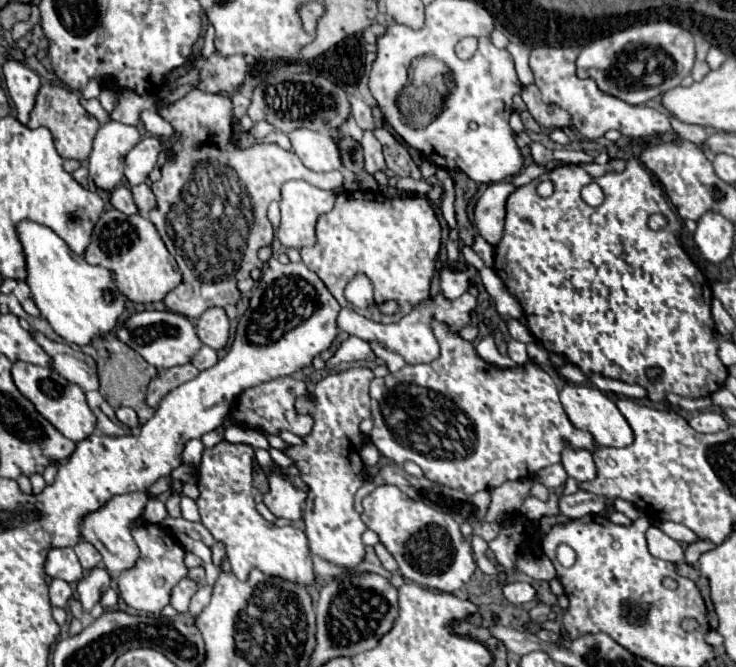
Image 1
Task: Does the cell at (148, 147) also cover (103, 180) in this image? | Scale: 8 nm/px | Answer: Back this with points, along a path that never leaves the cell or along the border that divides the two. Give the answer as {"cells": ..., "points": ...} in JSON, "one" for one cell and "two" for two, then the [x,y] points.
{"cells":"two","points":[[124,177],[125,156],[143,136]]}

